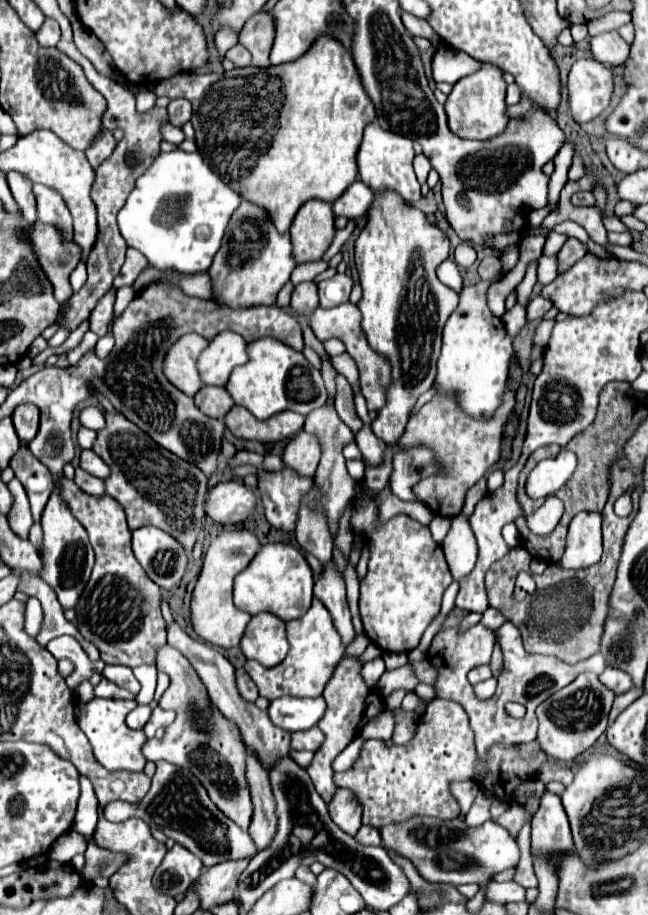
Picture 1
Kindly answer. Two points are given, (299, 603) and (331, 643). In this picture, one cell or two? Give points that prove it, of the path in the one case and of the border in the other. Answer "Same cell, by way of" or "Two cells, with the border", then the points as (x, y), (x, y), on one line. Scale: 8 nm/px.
Two cells, with the border (286, 622), (299, 619), (299, 617), (305, 615), (305, 613), (309, 610), (309, 607), (312, 605), (312, 600), (314, 598)

